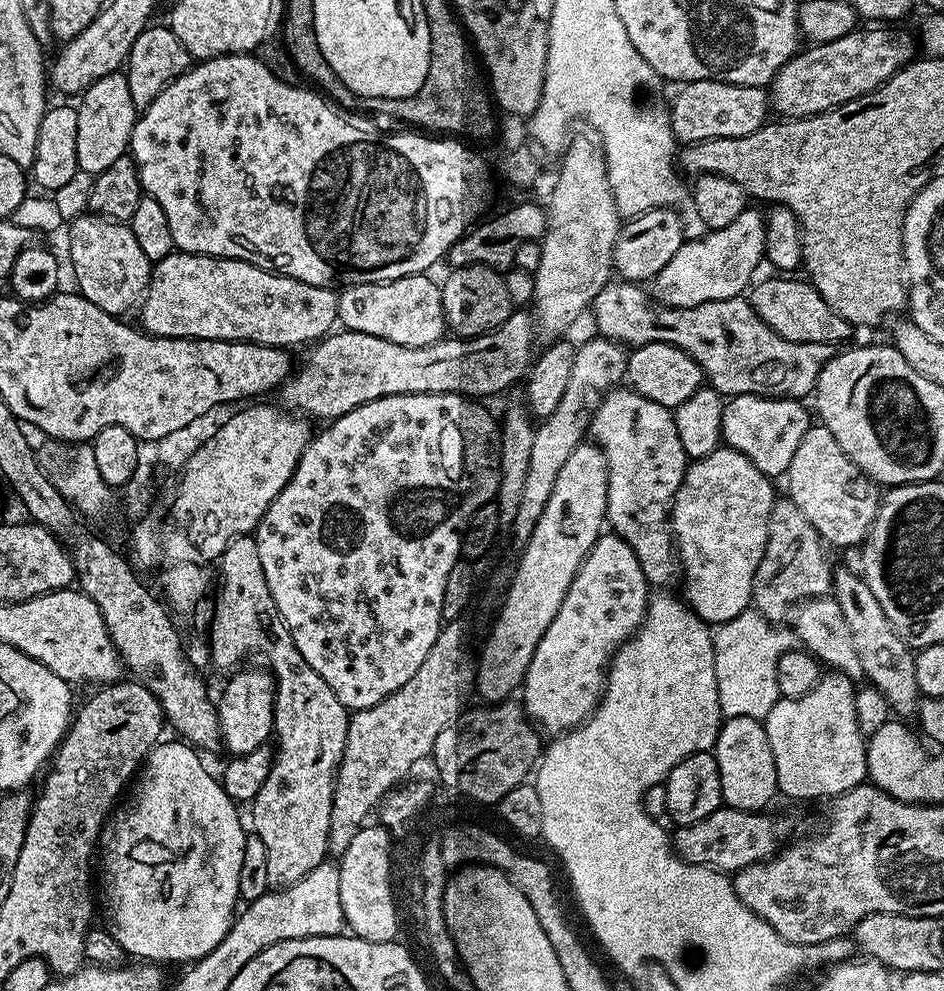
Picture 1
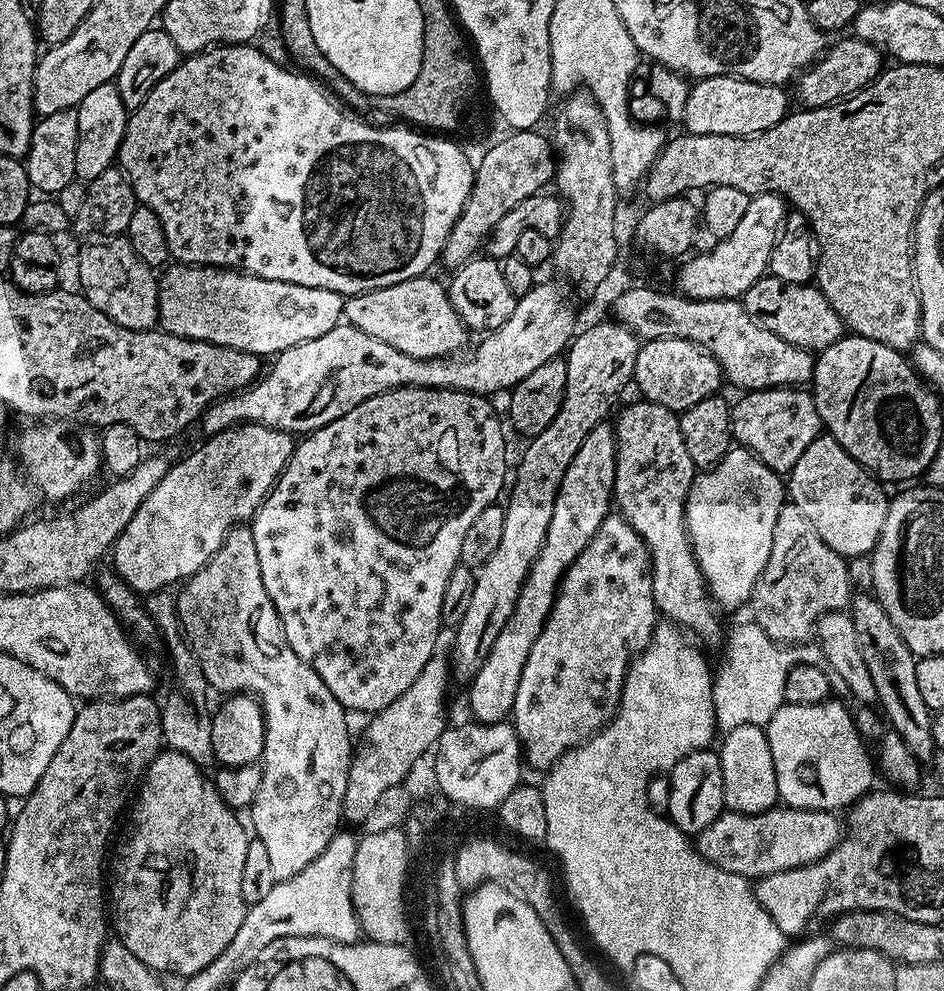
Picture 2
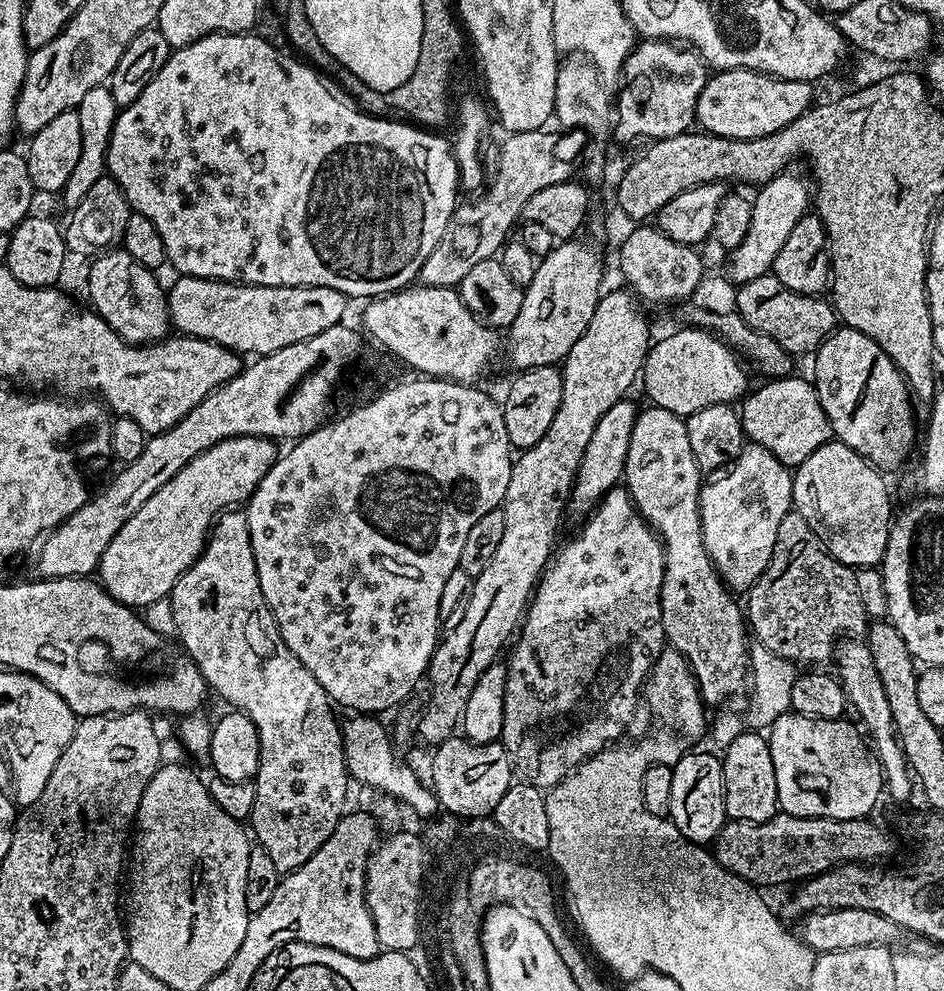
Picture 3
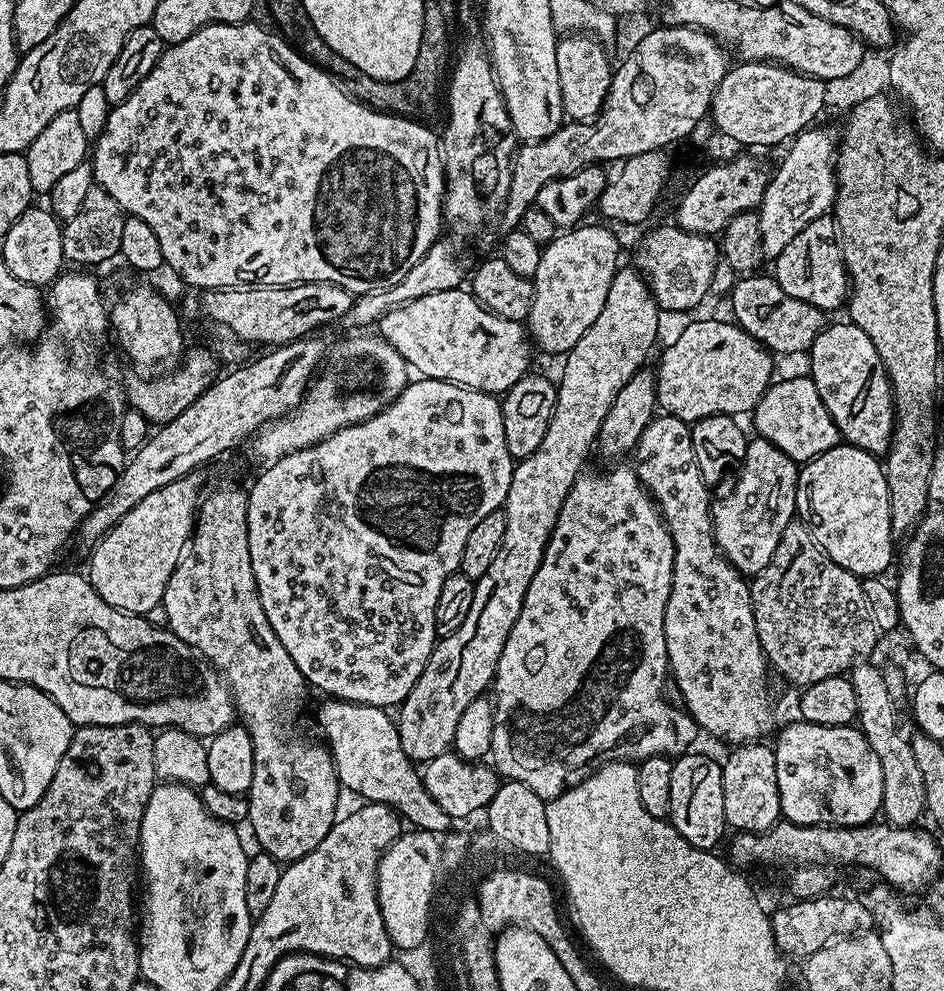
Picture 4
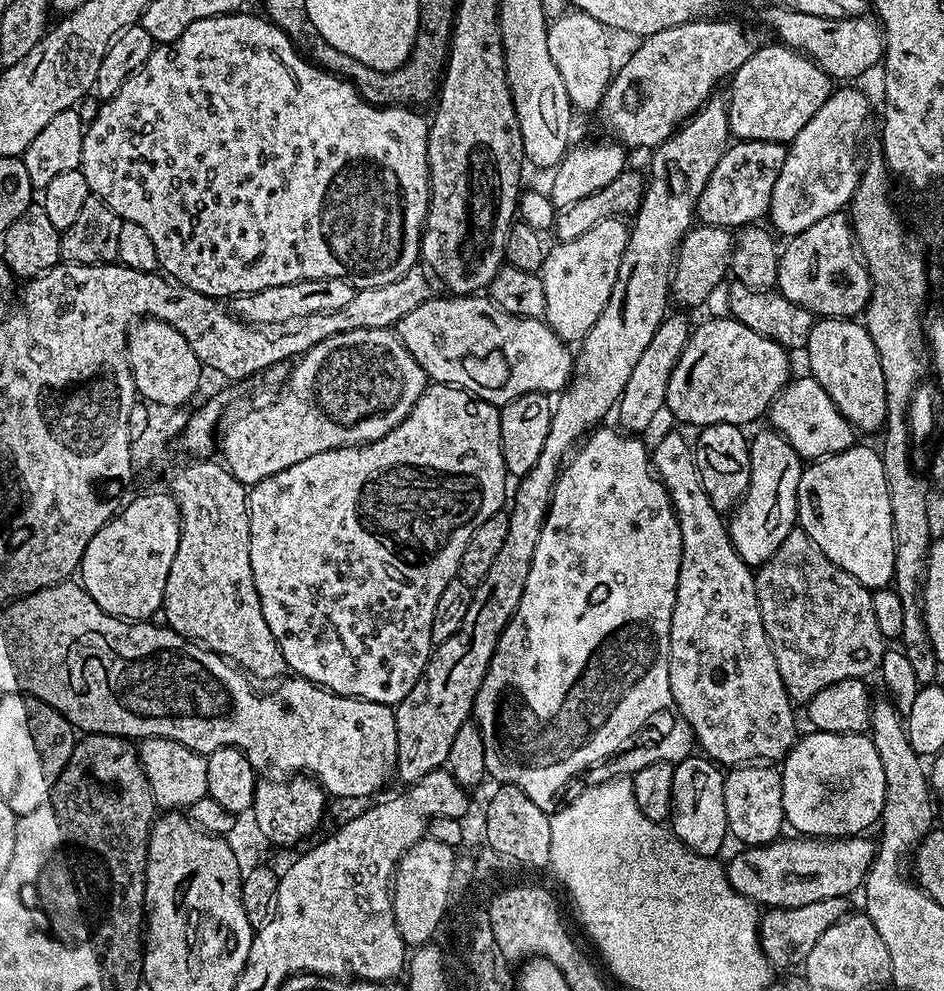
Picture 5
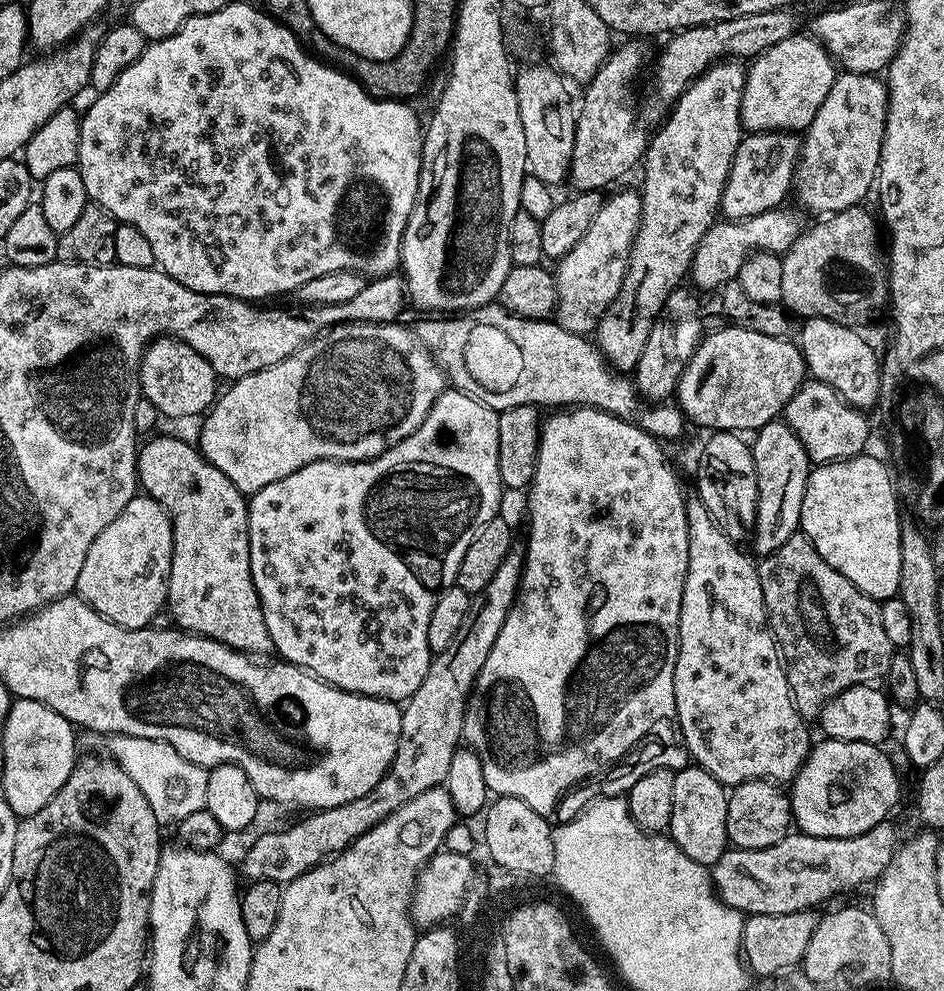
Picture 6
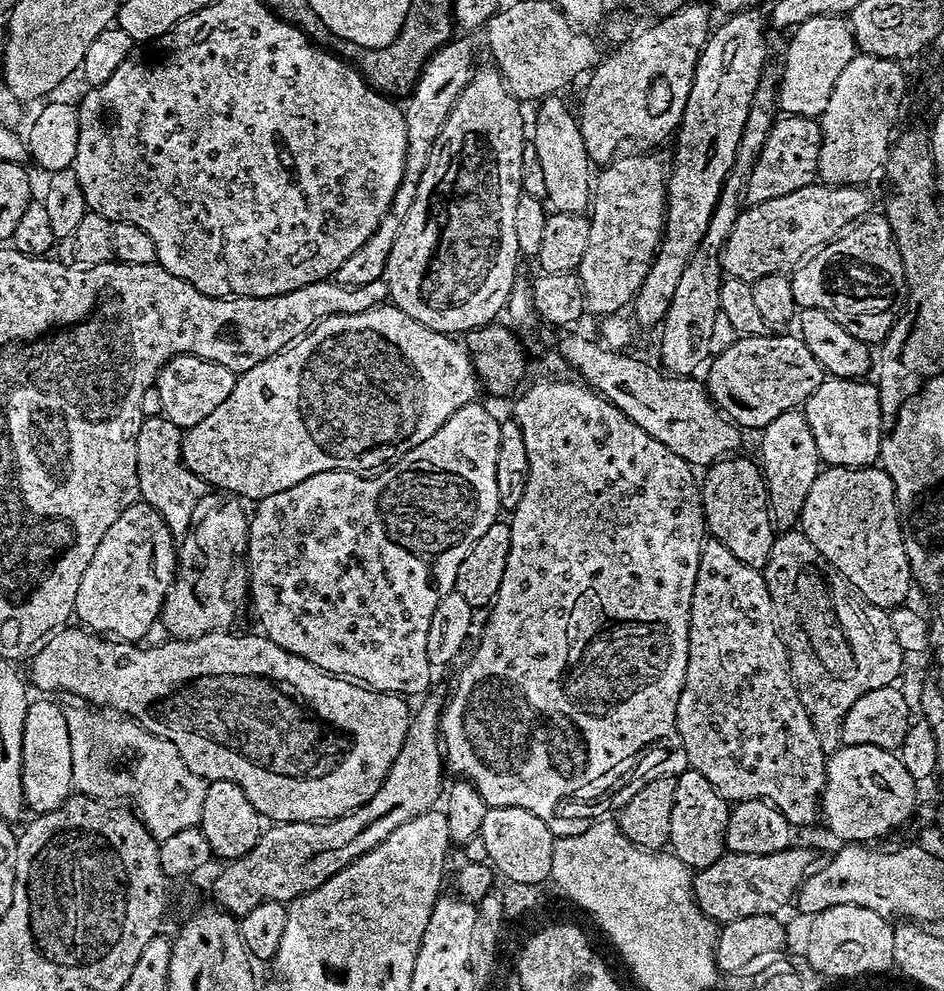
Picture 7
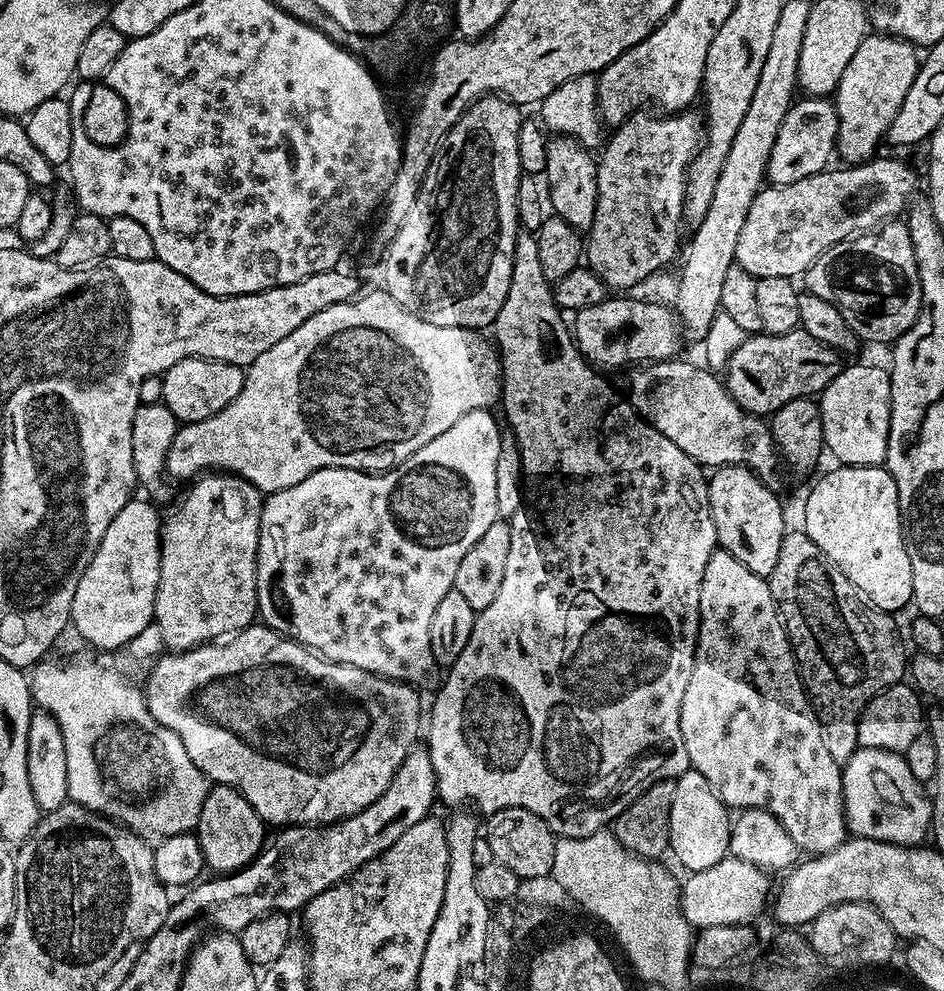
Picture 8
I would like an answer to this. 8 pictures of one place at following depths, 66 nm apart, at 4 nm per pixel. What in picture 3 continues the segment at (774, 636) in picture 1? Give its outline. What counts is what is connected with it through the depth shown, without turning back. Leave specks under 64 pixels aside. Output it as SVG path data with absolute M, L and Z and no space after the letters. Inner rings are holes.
M753 643L749 647L749 675L750 675L750 711L746 714L746 724L736 714L722 714L710 726L710 736L717 745L717 749L728 748L730 742L747 729L751 731L766 730L784 713L791 709L790 690L798 675L797 665L792 661L766 650L764 646Z

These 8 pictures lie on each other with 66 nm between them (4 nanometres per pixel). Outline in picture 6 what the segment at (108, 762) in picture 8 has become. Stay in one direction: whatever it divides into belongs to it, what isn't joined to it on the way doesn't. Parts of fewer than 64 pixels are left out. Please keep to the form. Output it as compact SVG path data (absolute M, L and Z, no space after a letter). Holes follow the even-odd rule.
M119 734L113 735L109 740L112 740L108 744L112 751L111 759L119 764L122 770L126 770L126 774L130 774L142 794L146 794L150 810L154 810L161 825L175 825L182 818L186 818L186 814L194 814L204 808L208 772L182 758L182 754L174 750L174 746L161 740Z

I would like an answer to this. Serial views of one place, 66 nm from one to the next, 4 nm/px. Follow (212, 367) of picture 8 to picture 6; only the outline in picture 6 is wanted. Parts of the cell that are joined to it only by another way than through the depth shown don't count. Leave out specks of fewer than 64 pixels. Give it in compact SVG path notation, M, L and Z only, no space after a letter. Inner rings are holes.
M160 336L144 349L140 363L140 390L143 399L154 402L161 417L196 416L207 413L218 396L216 371L190 345L171 336Z

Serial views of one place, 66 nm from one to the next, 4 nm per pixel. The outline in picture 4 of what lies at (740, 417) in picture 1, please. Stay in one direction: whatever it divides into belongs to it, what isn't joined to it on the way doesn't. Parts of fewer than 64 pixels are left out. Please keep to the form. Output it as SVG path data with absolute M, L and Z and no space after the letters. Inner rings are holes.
M811 375L779 380L768 385L766 394L762 394L758 406L750 413L750 420L756 427L755 435L759 439L778 446L782 454L803 466L818 454L826 454L826 450L841 443L842 437L834 418L830 418L830 410L826 410Z

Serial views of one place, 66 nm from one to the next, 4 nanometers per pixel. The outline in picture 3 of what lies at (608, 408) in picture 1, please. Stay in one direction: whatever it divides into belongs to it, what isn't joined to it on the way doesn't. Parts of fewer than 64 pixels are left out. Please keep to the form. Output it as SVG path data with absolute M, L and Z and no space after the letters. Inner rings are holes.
M655 406L641 407L636 413L634 428L630 430L630 448L626 450L623 487L627 488L632 504L648 527L660 537L664 546L664 573L660 605L662 606L662 630L665 641L686 658L696 679L700 697L705 705L720 704L740 691L745 691L749 679L750 632L746 627L746 612L735 600L733 589L716 573L710 554L704 545L702 522L700 521L700 489L702 473L690 450L690 434L686 434L686 423L681 417Z

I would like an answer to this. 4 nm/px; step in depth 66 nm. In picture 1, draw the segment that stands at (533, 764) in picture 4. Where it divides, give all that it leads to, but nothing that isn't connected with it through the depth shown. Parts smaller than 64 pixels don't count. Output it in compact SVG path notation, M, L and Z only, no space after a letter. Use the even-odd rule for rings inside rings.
M600 535L578 574L574 574L554 622L534 650L530 670L526 670L522 703L537 729L551 734L569 732L591 716L604 695L608 665L617 648L644 621L649 599L650 585L634 550L621 536Z

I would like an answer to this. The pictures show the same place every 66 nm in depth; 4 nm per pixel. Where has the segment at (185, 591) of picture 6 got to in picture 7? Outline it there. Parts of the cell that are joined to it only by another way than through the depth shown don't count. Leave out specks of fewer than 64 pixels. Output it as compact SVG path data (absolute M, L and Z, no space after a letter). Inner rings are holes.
M162 414L143 417L136 439L140 500L158 510L158 514L164 519L164 525L176 538L186 535L187 532L189 535L194 524L192 515L195 514L200 499L210 491L208 481L184 465L184 460L180 457L181 439L182 429L174 426L174 422L170 422Z

